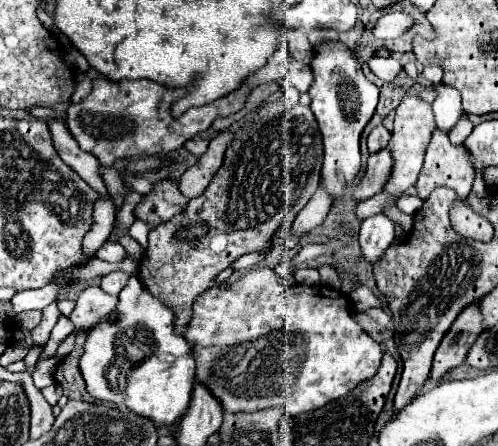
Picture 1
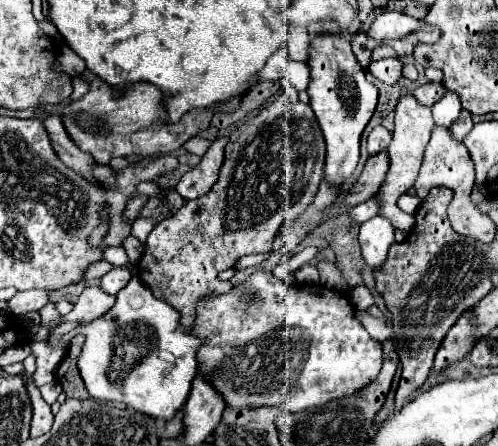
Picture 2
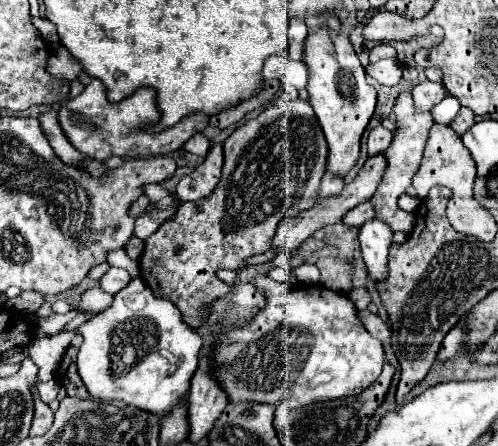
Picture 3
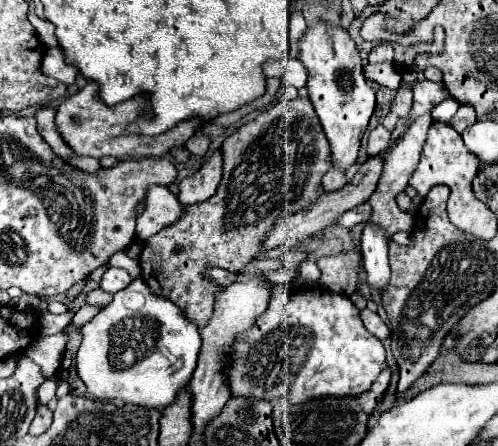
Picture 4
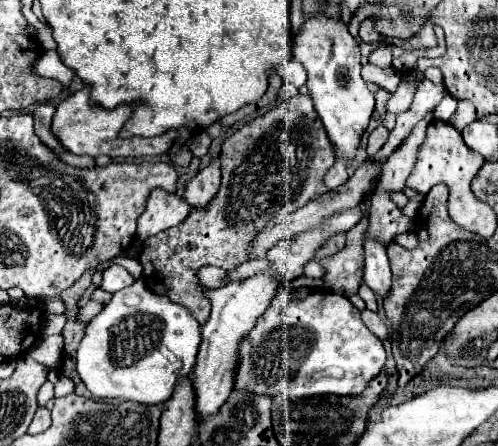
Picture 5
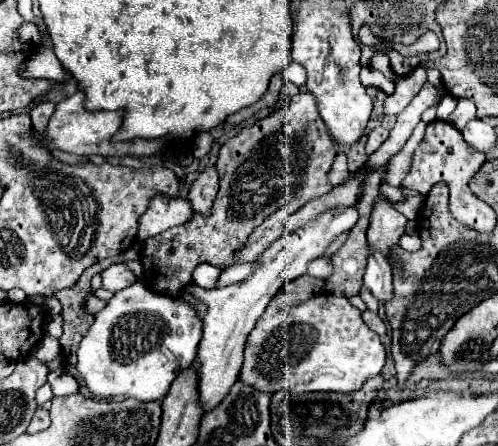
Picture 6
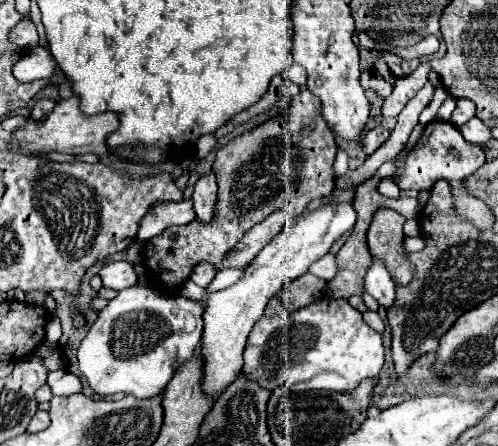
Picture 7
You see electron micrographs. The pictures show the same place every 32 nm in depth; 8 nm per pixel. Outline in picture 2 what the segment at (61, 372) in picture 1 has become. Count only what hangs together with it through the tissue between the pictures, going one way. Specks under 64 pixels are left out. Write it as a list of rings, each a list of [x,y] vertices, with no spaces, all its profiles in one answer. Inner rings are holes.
[[[74,336],[72,338],[70,350],[62,358],[62,362],[56,370],[56,382],[62,386],[62,390],[66,392],[68,398],[90,398],[88,392],[86,392],[86,386],[84,386],[84,382],[78,374],[78,368],[76,368],[76,358],[80,354],[82,342],[84,342],[84,336]]]

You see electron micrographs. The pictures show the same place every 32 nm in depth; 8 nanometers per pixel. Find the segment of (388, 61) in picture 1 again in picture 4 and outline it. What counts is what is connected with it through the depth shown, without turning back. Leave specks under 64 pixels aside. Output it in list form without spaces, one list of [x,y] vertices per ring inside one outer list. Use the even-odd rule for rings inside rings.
[[[392,62],[366,64],[364,66],[364,76],[366,76],[366,80],[372,80],[372,82],[376,82],[380,86],[390,88],[390,90],[396,90],[400,86],[400,82],[402,82],[402,74]]]

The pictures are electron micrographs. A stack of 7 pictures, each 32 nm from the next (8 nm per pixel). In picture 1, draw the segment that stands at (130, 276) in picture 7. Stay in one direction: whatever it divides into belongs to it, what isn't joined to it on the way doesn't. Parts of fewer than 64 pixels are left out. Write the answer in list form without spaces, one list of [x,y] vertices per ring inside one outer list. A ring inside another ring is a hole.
[[[120,270],[110,272],[110,274],[106,274],[106,276],[102,278],[100,288],[102,288],[104,292],[108,292],[108,294],[120,294],[120,290],[126,286],[128,278],[130,278],[130,274],[126,274],[126,272],[120,272]]]

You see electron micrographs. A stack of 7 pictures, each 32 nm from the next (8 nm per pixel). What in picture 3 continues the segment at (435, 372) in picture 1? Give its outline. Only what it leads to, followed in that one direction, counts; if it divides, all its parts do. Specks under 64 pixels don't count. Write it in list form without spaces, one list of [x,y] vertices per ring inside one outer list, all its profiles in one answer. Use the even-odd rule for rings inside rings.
[[[462,322],[456,328],[452,328],[452,332],[448,332],[448,336],[444,338],[444,342],[440,346],[440,352],[438,352],[438,360],[440,362],[444,362],[444,360],[448,360],[448,358],[452,358],[456,354],[460,354],[460,346],[462,346],[462,340],[466,336],[464,332],[466,330],[464,330]]]

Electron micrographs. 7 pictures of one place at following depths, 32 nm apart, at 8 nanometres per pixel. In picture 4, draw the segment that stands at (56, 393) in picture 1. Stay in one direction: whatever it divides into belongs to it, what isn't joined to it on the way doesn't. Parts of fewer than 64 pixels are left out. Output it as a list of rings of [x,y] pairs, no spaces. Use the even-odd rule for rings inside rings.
[[[47,379],[39,386],[37,390],[37,399],[40,404],[47,405],[50,400],[56,397],[57,384],[54,381]]]

